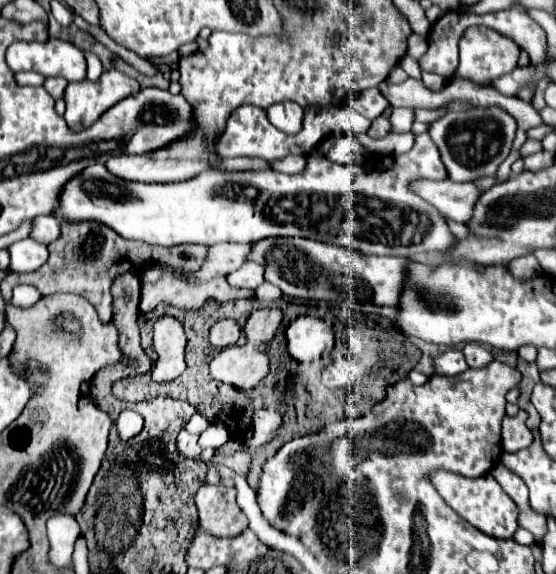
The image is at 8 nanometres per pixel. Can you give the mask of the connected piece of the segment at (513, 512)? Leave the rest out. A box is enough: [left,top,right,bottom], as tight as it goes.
[429,471,519,539]

